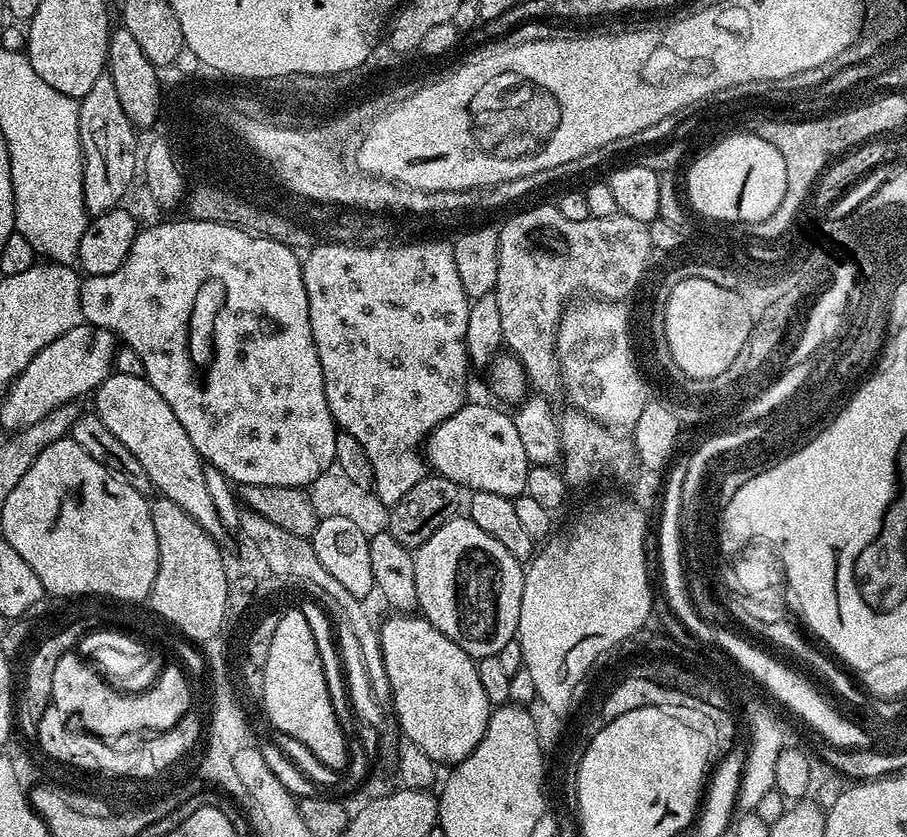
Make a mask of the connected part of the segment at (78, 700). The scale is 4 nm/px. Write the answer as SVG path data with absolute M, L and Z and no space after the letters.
M75 651L64 652L62 658L54 666L54 682L52 683L51 703L56 705L65 717L80 719L79 727L101 740L112 742L115 736L124 736L127 732L144 732L143 734L159 734L170 730L193 707L192 688L186 672L178 665L169 663L161 668L160 677L145 692L119 692L113 684L109 684L99 671L83 655L76 656Z

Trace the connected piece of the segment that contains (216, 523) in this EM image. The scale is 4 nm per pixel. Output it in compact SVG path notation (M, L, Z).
M113 371L96 389L94 399L96 417L118 442L122 442L122 446L126 446L126 450L130 450L130 454L134 454L134 458L138 458L138 466L146 470L153 489L157 493L160 491L163 499L180 506L194 522L198 522L198 526L202 526L202 530L206 530L206 534L213 538L225 535L226 529L215 512L205 483L205 463L198 450L194 450L194 442L190 442L186 430L182 430L182 422L178 422L166 398L150 386L147 378Z

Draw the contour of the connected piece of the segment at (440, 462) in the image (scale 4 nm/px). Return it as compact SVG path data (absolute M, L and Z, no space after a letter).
M465 403L456 414L450 415L427 436L426 460L431 471L438 476L450 478L461 489L472 492L489 492L502 494L509 498L525 495L526 478L528 477L529 462L526 449L522 446L518 435L518 426L511 415L508 416L500 408L491 408L488 404Z

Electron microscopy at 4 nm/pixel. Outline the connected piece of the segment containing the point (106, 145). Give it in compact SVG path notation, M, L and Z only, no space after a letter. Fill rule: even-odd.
M107 74L98 78L94 86L90 86L90 94L79 97L80 113L78 114L78 130L80 131L80 149L84 155L84 173L82 188L84 190L84 209L89 217L100 216L117 207L127 197L129 188L133 187L135 176L138 176L138 156L136 160L137 129L133 128L130 118L126 118L126 110L122 110L122 102L118 102L118 90L114 87L114 78Z

